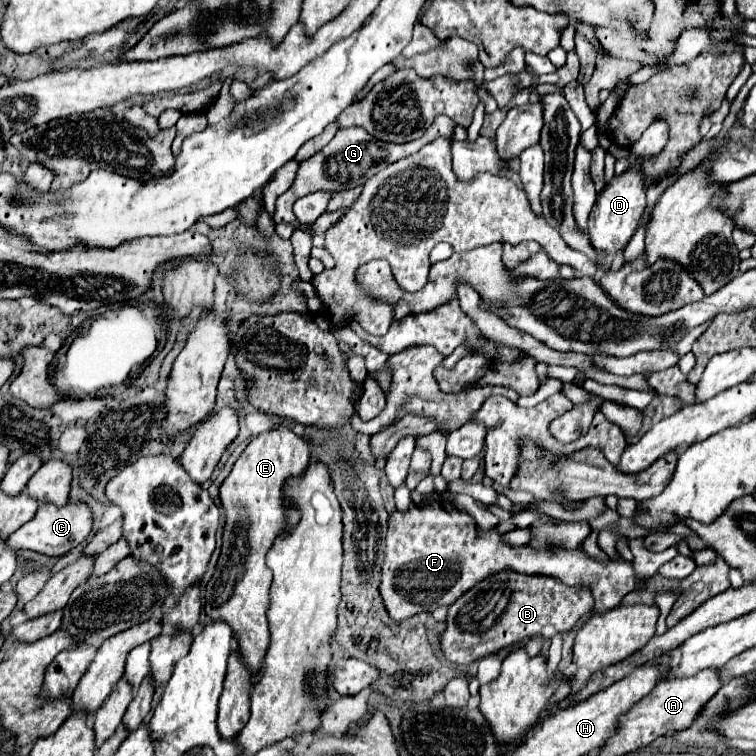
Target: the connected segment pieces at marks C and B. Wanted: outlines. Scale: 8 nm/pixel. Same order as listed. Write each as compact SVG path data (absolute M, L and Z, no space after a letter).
M45 503L39 507L39 511L35 513L35 517L29 523L19 527L7 539L7 543L13 549L29 549L29 551L37 551L41 555L61 557L61 555L69 553L73 547L81 545L89 537L91 529L93 529L93 511L85 503L67 503L63 507Z
M497 573L459 597L447 615L447 629L441 635L441 649L447 661L469 665L479 657L497 653L525 637L553 637L567 633L583 615L591 613L593 597L583 587L567 587L559 579L543 575Z

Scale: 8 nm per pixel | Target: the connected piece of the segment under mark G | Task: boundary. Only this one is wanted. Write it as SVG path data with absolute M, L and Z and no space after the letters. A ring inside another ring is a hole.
M439 115L433 125L425 131L423 137L411 141L411 143L403 143L403 145L393 145L393 143L385 143L385 141L377 141L375 137L371 137L367 131L363 131L361 127L349 127L349 129L339 129L337 135L331 139L329 145L325 145L319 153L315 153L311 159L303 161L301 167L299 167L299 173L297 173L297 179L295 183L291 185L289 191L285 191L283 195L277 197L277 203L275 203L275 223L295 223L299 225L299 221L295 219L291 207L293 203L307 195L307 193L313 193L313 191L345 191L345 189L353 189L353 187L359 187L363 185L367 179L371 179L371 175L375 175L377 171L381 171L383 167L399 161L401 157L407 157L407 155L413 155L417 153L421 147L425 147L427 143L431 143L433 139L437 137L445 137L445 139L451 139L453 137L453 131L455 131L455 125L449 117L445 115Z

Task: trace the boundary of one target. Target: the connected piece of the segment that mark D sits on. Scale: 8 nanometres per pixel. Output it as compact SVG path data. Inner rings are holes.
M629 167L623 175L611 179L605 189L599 193L599 199L589 215L589 227L587 227L587 235L589 235L589 243L591 247L599 253L597 259L597 267L601 267L603 271L611 269L611 263L615 259L615 255L625 249L625 245L629 243L629 239L635 235L641 217L645 213L645 185L643 185L643 177L641 177L641 169L637 167Z

